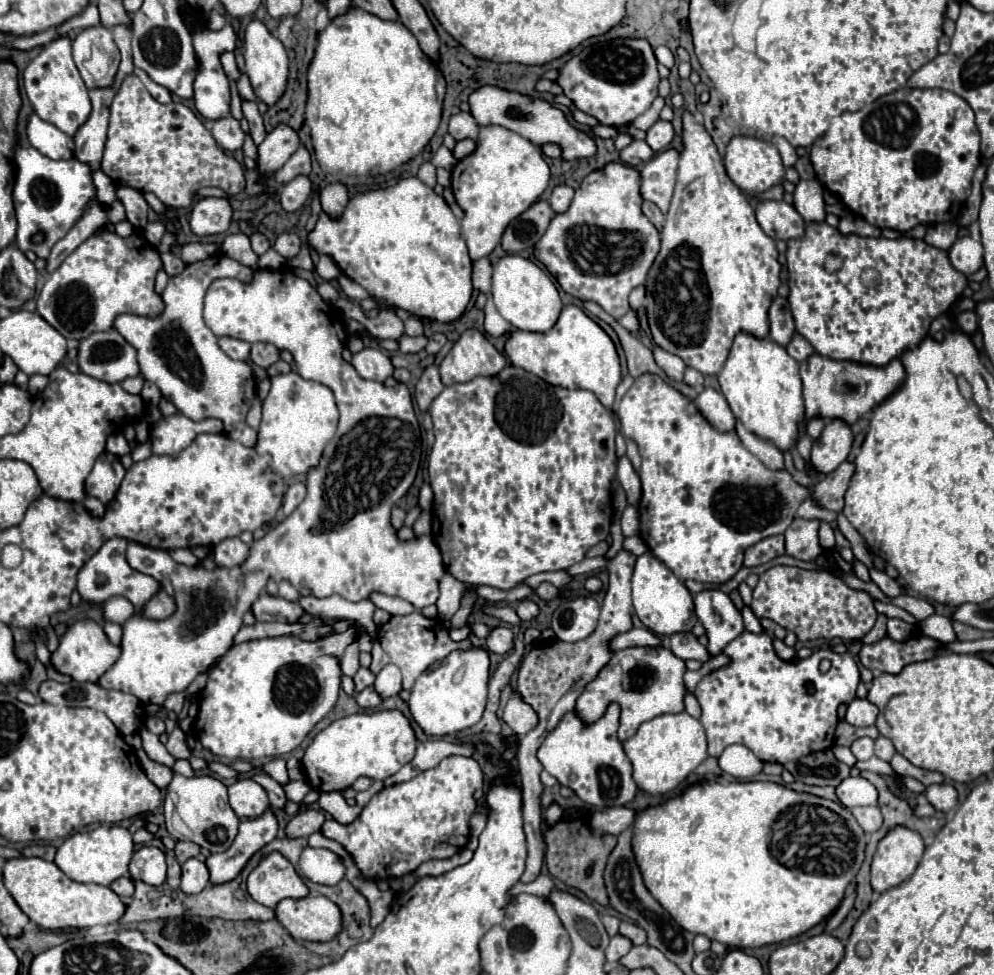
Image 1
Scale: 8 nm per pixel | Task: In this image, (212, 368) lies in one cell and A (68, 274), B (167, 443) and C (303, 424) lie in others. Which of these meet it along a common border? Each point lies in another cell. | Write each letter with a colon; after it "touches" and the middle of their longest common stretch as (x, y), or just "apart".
A: touches (140, 315)
B: touches (202, 419)
C: touches (255, 438)

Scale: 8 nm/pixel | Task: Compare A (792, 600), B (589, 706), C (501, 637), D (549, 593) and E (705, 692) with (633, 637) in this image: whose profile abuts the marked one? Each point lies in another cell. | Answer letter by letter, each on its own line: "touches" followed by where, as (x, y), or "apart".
A: apart
B: touches (636, 646)
C: apart
D: apart
E: apart

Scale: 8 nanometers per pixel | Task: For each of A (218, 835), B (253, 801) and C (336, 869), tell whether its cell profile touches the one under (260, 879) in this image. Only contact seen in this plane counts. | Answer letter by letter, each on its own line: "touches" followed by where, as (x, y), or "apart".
A: apart
B: apart
C: touches (300, 874)

